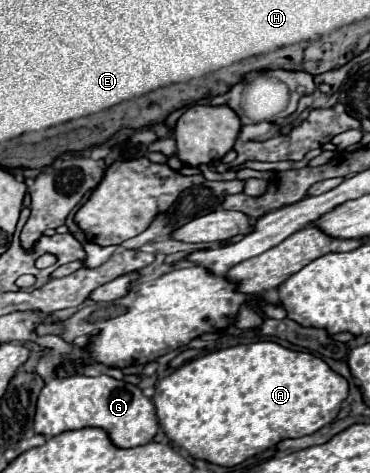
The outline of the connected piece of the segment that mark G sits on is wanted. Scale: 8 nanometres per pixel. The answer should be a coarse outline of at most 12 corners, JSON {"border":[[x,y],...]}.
{"border":[[109,375],[49,379],[35,433],[101,427],[117,447],[153,441],[155,405]]}

